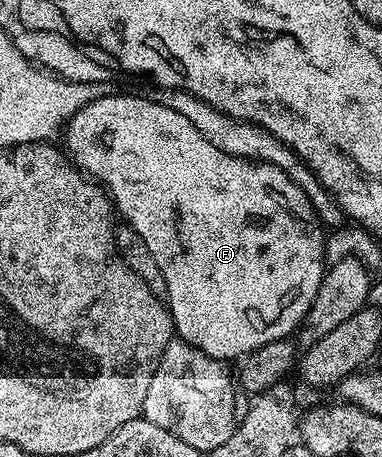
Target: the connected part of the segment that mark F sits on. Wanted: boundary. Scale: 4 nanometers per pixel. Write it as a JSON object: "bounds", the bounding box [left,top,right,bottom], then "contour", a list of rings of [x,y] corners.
{"bounds":[62,93,325,363],"contour":[[[114,93],[81,107],[81,111],[77,111],[77,115],[67,122],[62,144],[75,168],[106,188],[114,212],[130,229],[137,231],[141,239],[145,239],[145,247],[149,247],[153,259],[157,259],[157,267],[161,267],[161,275],[165,275],[165,304],[171,310],[176,334],[193,347],[205,351],[205,355],[224,363],[231,363],[234,357],[242,359],[253,350],[265,347],[265,343],[290,338],[302,326],[310,311],[325,272],[325,230],[315,216],[315,209],[305,191],[301,191],[301,187],[297,187],[297,183],[293,183],[293,179],[289,179],[289,175],[277,167],[263,161],[246,161],[243,157],[225,155],[225,151],[209,143],[209,139],[205,139],[201,131],[197,131],[197,127],[185,119],[185,115],[169,111],[169,107],[162,105],[158,99],[151,98],[150,101],[147,97],[134,97],[131,93]]]}

